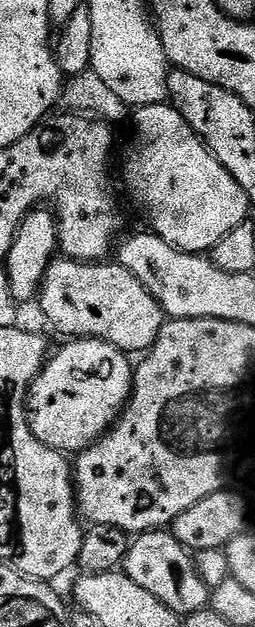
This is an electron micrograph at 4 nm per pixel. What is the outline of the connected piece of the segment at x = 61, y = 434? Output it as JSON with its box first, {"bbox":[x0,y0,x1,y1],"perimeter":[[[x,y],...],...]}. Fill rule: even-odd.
{"bbox":[28,337,134,455],"perimeter":[[[96,337],[68,339],[44,362],[28,392],[28,422],[46,447],[79,455],[115,425],[132,398],[134,365],[129,354]]]}

